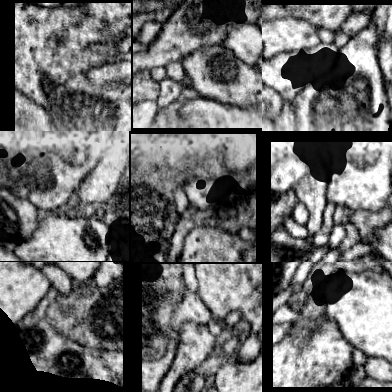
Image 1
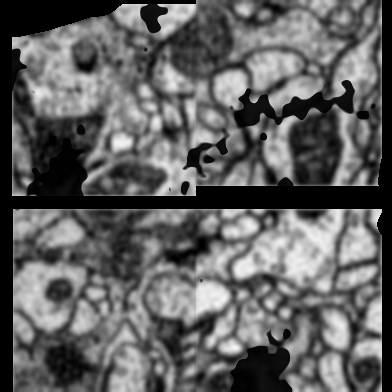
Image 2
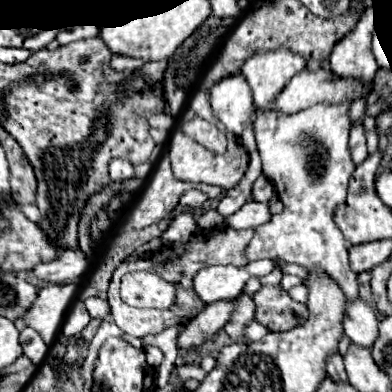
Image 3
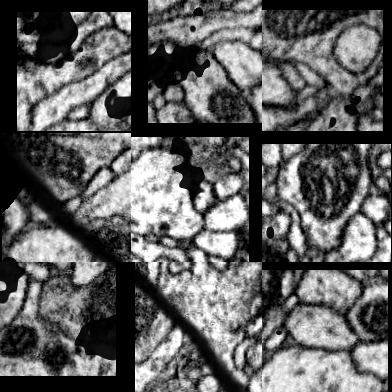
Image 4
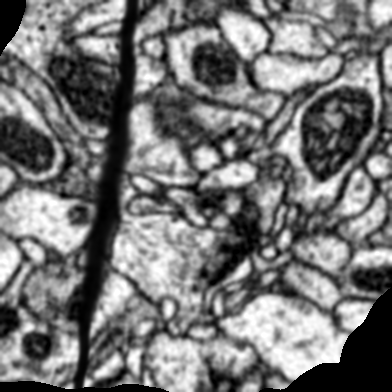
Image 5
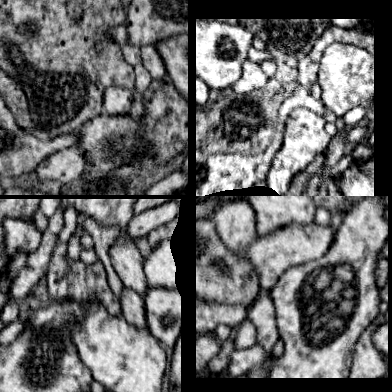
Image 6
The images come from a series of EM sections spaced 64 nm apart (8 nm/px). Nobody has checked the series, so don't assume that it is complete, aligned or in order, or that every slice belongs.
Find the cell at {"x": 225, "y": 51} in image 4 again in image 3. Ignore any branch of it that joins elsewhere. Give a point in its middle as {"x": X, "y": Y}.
{"x": 233, "y": 103}

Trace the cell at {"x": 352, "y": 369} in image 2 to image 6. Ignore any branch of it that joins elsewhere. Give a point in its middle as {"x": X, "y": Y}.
{"x": 165, "y": 311}

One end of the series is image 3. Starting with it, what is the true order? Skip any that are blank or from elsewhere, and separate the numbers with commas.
3, 2, 6, 1, 5, 4

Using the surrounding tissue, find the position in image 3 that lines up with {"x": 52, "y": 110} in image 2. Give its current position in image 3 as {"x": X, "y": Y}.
{"x": 44, "y": 132}

